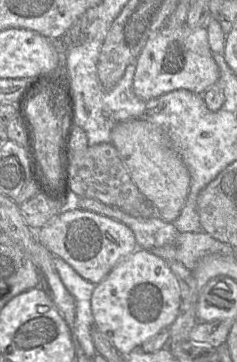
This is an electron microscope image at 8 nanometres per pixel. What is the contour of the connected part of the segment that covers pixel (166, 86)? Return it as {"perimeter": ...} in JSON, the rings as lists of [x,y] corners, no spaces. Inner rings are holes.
{"perimeter":[[[184,25],[177,29],[161,28],[147,41],[135,62],[133,91],[144,101],[176,90],[202,94],[216,85],[220,77],[220,70],[210,49],[205,27],[192,29]]]}

